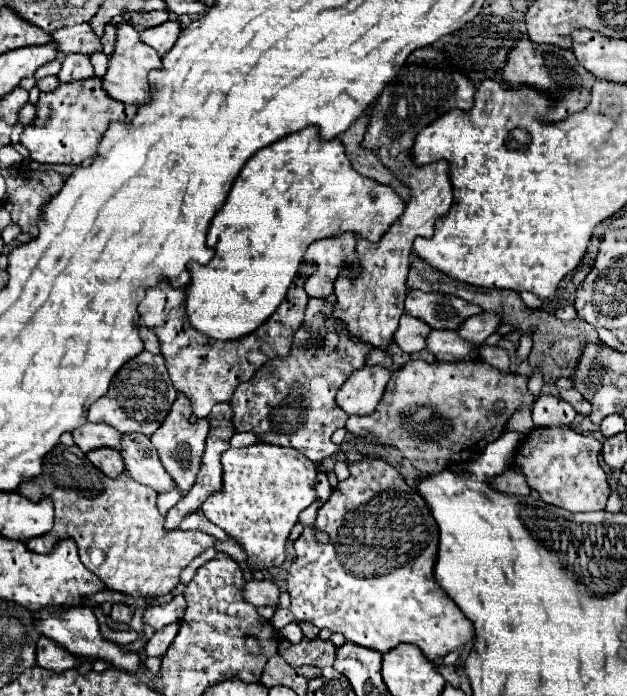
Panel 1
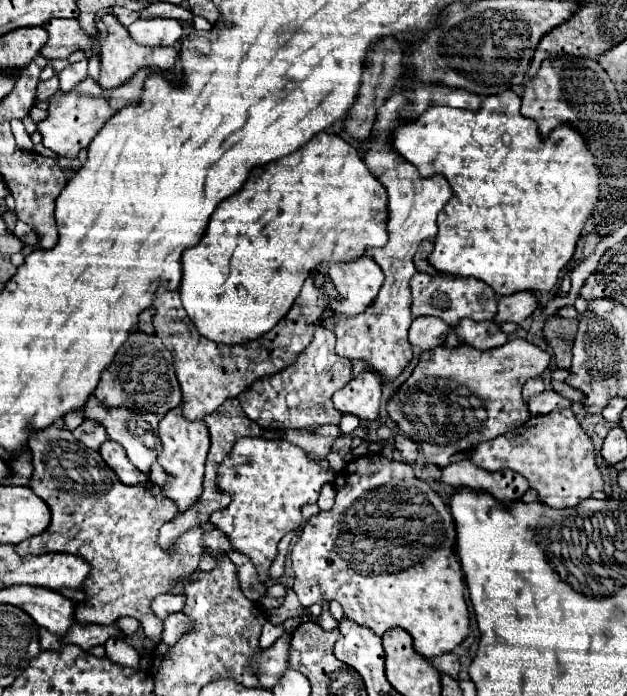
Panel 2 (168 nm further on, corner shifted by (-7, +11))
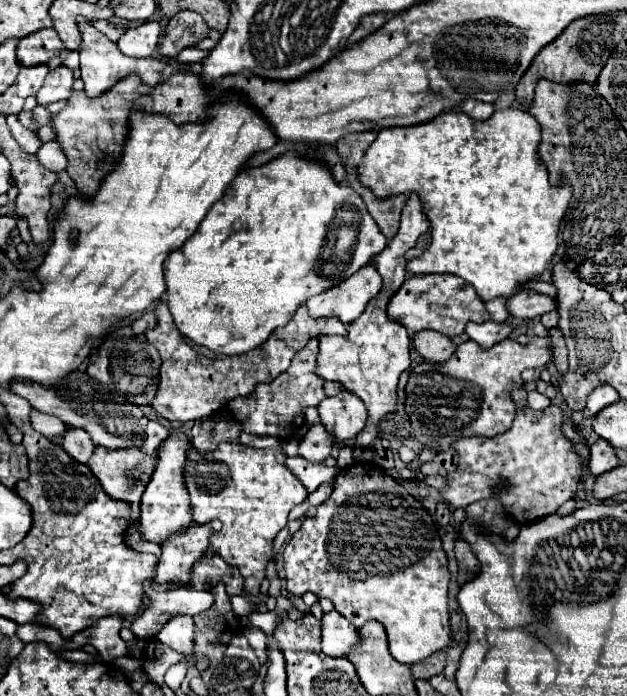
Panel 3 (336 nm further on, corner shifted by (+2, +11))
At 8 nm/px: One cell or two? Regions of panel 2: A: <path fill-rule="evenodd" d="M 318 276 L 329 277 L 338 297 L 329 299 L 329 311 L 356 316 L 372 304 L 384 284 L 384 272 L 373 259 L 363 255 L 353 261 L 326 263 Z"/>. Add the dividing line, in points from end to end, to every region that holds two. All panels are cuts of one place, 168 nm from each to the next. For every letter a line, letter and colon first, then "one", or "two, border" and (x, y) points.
A: one

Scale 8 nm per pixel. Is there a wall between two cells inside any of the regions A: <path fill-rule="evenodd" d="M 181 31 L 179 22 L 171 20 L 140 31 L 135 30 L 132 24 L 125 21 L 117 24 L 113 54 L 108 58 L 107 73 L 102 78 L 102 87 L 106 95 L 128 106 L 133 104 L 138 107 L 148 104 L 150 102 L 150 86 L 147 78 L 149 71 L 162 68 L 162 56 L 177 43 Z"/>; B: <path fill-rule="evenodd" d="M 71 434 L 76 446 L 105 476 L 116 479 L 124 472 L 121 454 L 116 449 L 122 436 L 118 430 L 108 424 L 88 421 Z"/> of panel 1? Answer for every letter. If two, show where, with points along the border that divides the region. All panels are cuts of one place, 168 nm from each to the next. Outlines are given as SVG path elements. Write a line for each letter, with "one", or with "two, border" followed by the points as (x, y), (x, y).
A: two, border (138, 31), (138, 37), (152, 47), (161, 57)
B: two, border (115, 448), (96, 447), (86, 454)

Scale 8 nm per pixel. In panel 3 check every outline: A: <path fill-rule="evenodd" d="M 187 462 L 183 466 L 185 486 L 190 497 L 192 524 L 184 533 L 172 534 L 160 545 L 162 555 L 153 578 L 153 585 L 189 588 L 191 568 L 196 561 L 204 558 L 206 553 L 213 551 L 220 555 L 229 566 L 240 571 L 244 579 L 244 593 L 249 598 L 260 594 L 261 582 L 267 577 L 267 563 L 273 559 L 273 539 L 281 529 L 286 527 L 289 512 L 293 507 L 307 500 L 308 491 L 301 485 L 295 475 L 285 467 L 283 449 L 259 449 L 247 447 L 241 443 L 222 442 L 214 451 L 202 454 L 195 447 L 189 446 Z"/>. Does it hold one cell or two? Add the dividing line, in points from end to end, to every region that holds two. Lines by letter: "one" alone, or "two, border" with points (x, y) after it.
A: two, border (193, 523), (204, 524), (216, 519), (221, 524), (220, 528), (209, 538), (211, 550)

